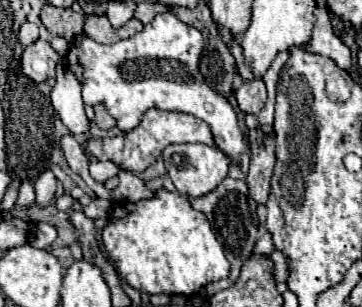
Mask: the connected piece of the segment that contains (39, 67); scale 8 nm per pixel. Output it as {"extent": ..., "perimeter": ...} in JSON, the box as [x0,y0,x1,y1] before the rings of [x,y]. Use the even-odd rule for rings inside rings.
{"extent":[21,40,59,82],"perimeter":[[[35,40],[21,54],[21,70],[27,78],[35,82],[45,82],[49,76],[55,76],[55,66],[59,62],[59,54],[51,48],[47,40]]]}

